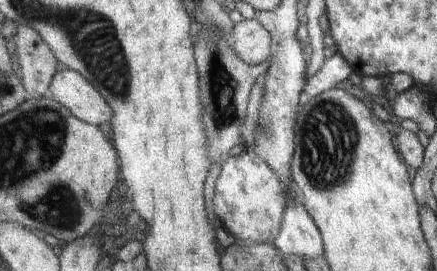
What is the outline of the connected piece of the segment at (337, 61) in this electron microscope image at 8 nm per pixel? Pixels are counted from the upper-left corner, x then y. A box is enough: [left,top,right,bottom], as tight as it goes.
[297,53,350,113]

